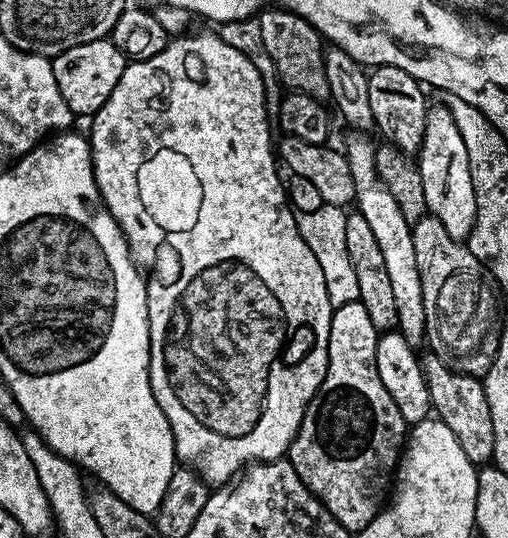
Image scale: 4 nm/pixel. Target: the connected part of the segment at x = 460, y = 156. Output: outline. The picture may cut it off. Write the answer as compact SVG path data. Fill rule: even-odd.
M427 107L426 133L416 165L423 178L427 213L438 219L444 230L452 234L452 238L465 241L476 222L476 190L472 190L472 170L468 166L468 149L464 147L464 138L460 138L460 126L456 126L456 118L452 118L452 114L447 112L445 107Z

